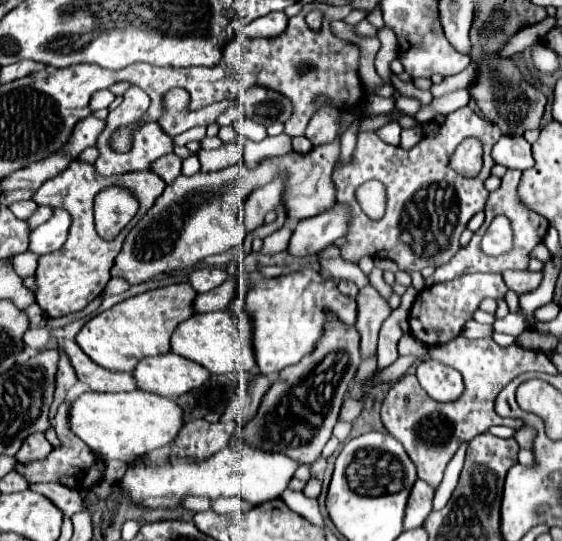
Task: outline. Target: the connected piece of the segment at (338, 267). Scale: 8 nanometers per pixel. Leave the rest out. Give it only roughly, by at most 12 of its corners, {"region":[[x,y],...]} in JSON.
{"region":[[341,259],[321,261],[335,281],[349,279],[359,289],[369,285],[359,267]]}

